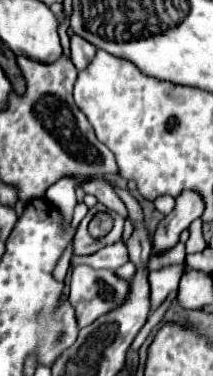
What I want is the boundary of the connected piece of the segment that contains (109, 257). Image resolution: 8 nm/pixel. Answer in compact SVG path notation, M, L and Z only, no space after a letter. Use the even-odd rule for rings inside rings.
M123 241L107 245L107 247L99 249L97 253L89 255L89 257L77 257L75 255L71 259L73 267L77 267L81 263L87 263L93 269L111 269L111 271L117 269L117 267L121 267L121 265L125 265L127 261L129 261L129 255L127 255L127 247L125 247Z

